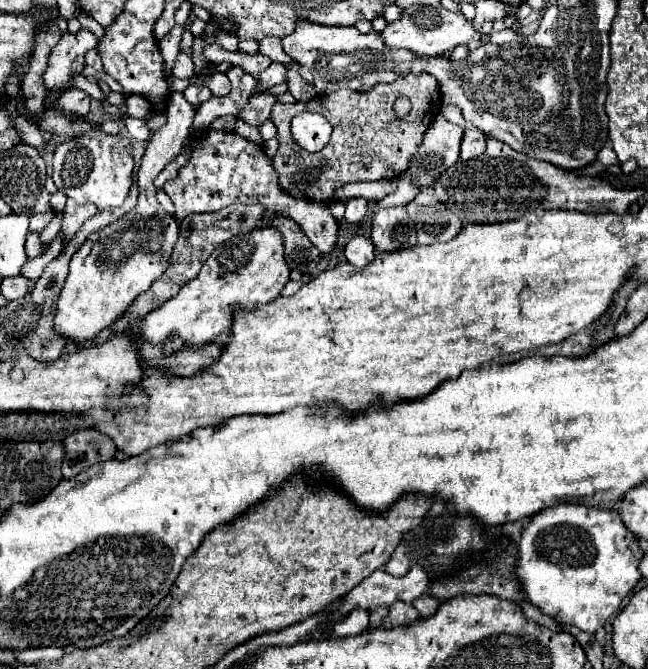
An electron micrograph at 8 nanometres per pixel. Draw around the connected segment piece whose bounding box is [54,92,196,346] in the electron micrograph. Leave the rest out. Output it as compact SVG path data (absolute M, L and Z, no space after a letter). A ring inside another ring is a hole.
M174 92L170 96L166 114L168 122L156 132L152 132L136 174L136 208L126 216L118 218L114 224L92 232L70 260L70 274L58 298L54 330L60 336L70 338L76 346L92 342L102 330L112 328L112 324L128 312L136 296L146 292L170 264L168 260L178 240L178 222L174 220L174 216L164 212L156 201L157 188L154 180L164 166L176 160L178 154L184 150L196 108L184 98L182 92Z

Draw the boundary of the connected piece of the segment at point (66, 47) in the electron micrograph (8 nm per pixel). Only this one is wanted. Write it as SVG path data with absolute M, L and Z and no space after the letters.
M82 28L76 34L62 34L60 42L52 48L48 68L44 72L44 86L48 90L66 90L70 86L70 76L80 74L84 70L84 54L86 50L94 48L98 38Z

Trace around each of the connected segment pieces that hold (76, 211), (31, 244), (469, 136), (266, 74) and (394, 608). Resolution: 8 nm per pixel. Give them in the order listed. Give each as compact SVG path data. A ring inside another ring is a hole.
M74 200L66 202L66 210L62 214L62 226L60 226L60 234L62 234L62 246L66 246L72 236L78 232L78 228L82 228L82 224L94 216L98 212L98 208L94 208L94 204L76 204Z
M30 232L30 236L26 236L26 254L30 258L42 254L42 246L40 246L40 240L38 240L36 232Z
M466 126L464 140L462 140L462 150L460 150L460 160L476 158L484 150L486 150L486 136L482 132L478 132L478 128Z
M272 62L264 72L256 74L256 80L260 80L260 84L266 84L266 88L276 86L276 84L284 84L286 82L286 64Z
M396 600L390 608L388 608L388 616L384 618L382 626L386 628L396 628L396 624L412 624L414 620L418 620L418 612L412 604L406 604L402 600Z

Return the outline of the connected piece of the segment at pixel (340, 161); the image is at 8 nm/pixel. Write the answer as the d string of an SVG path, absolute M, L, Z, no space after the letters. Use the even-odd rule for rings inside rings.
M404 74L390 84L378 84L368 92L356 92L342 88L328 96L316 96L308 104L280 104L272 108L270 120L278 128L280 148L274 156L274 168L280 176L280 186L292 196L330 200L338 188L352 182L372 182L372 180L394 180L404 170L410 168L418 144L424 140L424 132L436 112L440 112L440 88L432 74ZM396 98L408 98L412 110L402 120L394 114ZM300 112L320 112L332 124L330 144L322 152L304 150L290 132L290 122Z

